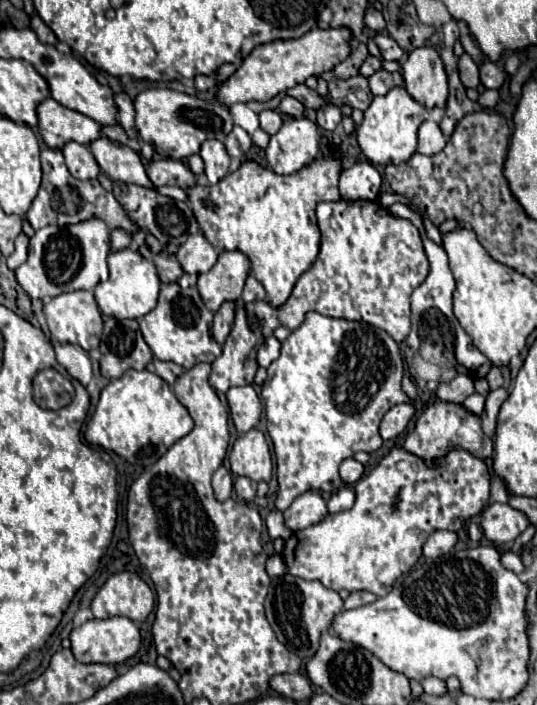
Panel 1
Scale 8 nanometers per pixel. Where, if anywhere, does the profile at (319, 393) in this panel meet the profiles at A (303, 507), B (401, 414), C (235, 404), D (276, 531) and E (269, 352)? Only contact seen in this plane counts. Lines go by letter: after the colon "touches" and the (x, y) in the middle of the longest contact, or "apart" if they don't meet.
A: touches (300, 494)
B: touches (385, 414)
C: touches (263, 403)
D: touches (277, 508)
E: touches (278, 356)

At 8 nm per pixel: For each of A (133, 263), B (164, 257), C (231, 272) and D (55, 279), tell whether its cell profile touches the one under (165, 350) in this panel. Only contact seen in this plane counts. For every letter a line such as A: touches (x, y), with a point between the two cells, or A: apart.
A: touches (155, 305)
B: touches (169, 282)
C: touches (203, 301)
D: apart

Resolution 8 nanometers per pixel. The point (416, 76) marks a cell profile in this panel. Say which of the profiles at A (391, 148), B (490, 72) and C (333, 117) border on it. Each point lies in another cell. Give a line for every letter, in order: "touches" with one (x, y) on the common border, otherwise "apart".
A: touches (415, 98)
B: apart
C: apart

